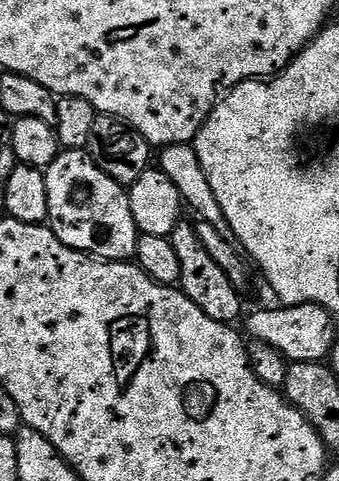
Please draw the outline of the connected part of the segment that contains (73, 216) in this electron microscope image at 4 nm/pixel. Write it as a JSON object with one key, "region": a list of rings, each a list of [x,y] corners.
{"region":[[[65,149],[44,170],[47,224],[63,245],[105,261],[131,262],[136,256],[138,230],[130,215],[128,189],[101,171],[82,149]]]}

